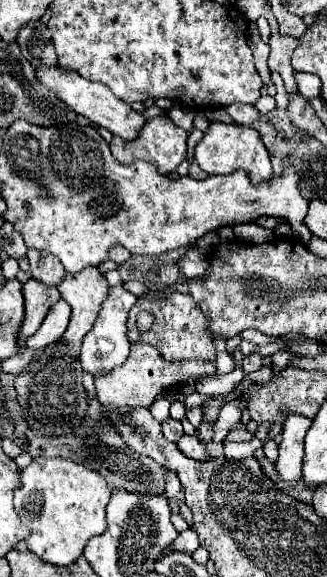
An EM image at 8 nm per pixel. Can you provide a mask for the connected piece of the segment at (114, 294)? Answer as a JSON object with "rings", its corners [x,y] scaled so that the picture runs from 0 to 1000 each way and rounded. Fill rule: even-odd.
{"rings":[[[376,489],[358,496],[333,499],[333,513],[315,523],[315,534],[278,568],[278,575],[266,575],[266,582],[254,586],[254,600],[248,600],[248,617],[242,627],[254,634],[254,641],[278,645],[278,648],[303,648],[321,641],[339,641],[352,634],[370,634],[388,617],[394,617],[394,586],[388,586],[388,544],[407,534],[407,527],[419,523],[419,513],[388,506],[376,499]]]}

